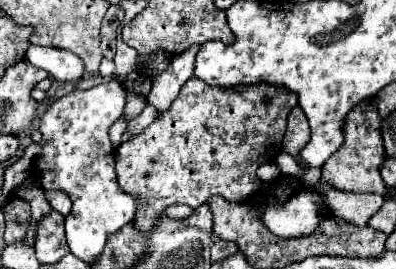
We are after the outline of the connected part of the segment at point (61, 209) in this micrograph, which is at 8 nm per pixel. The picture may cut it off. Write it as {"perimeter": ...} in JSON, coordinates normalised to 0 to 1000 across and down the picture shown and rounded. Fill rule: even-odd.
{"perimeter":[[[114,714],[119,751],[149,796],[169,796],[169,729],[159,714]]]}

